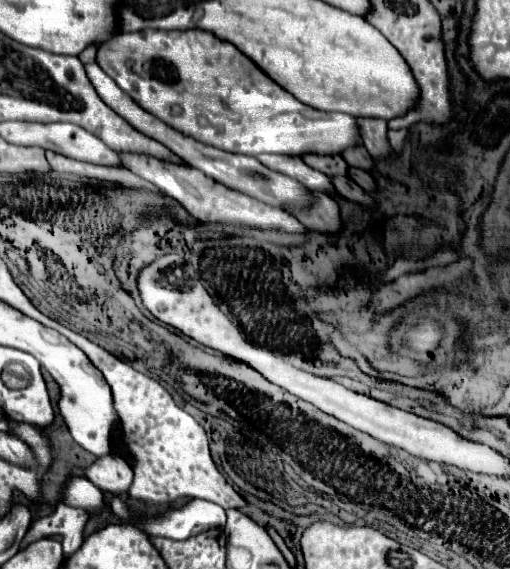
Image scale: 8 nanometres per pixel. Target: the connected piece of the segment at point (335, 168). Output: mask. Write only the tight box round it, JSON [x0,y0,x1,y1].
[302,154,348,178]

